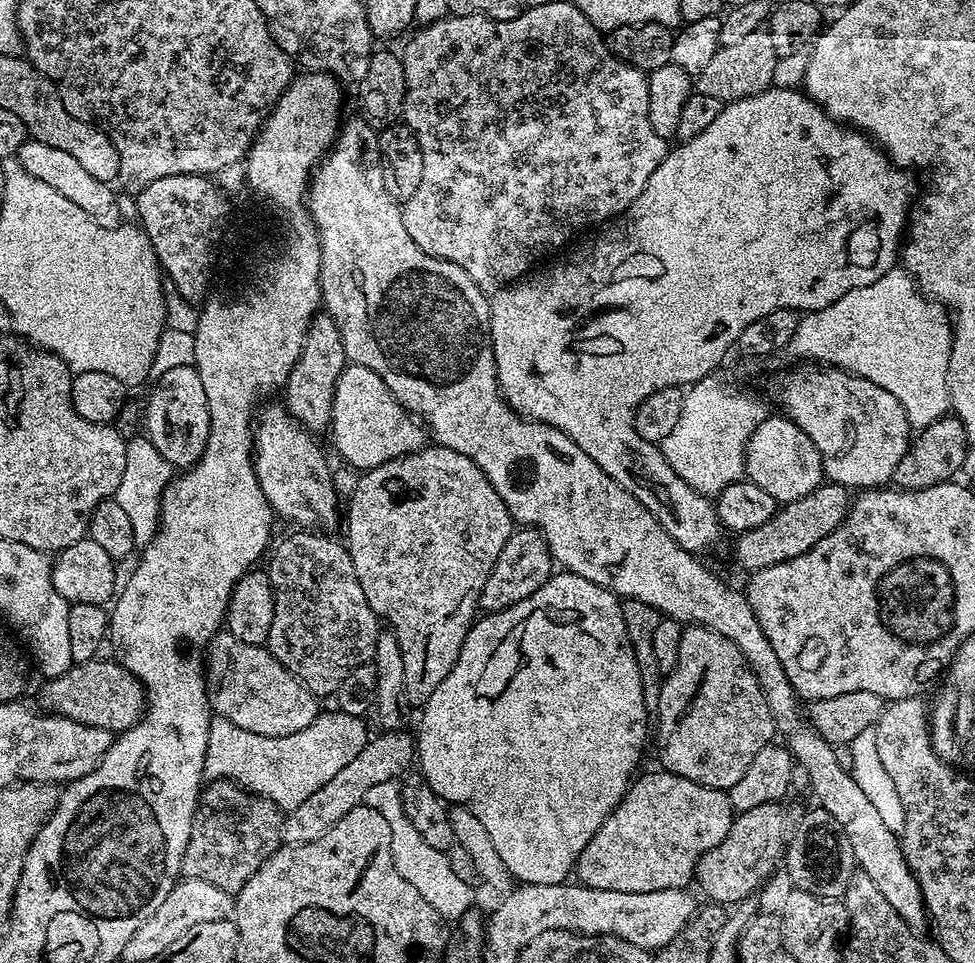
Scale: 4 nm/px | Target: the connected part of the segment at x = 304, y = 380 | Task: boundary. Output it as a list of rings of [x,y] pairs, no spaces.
[[[327,314],[313,316],[310,326],[306,330],[302,354],[298,354],[298,362],[294,362],[288,380],[282,389],[284,407],[308,432],[319,434],[319,432],[327,433],[329,431],[332,423],[336,383],[348,363],[349,358],[344,353],[342,336],[334,318]]]

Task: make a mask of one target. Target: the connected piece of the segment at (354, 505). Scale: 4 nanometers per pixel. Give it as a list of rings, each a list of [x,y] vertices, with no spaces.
[[[425,446],[417,452],[407,452],[405,456],[394,458],[390,462],[380,464],[376,468],[367,469],[364,476],[352,488],[352,497],[348,500],[348,540],[346,547],[353,560],[354,573],[359,585],[366,594],[370,609],[379,618],[388,619],[387,627],[395,634],[402,650],[402,666],[406,666],[406,690],[404,695],[409,705],[422,706],[438,690],[442,678],[450,674],[454,662],[458,662],[458,654],[462,650],[462,642],[466,642],[466,634],[472,628],[480,608],[482,586],[486,586],[486,578],[490,578],[490,570],[494,570],[494,562],[498,562],[498,554],[502,554],[502,546],[511,538],[514,521],[506,502],[498,498],[498,490],[490,486],[490,478],[482,474],[482,470],[466,454],[458,454],[458,450],[450,450],[439,446]]]

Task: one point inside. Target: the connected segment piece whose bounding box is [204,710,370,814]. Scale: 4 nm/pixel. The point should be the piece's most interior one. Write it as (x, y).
(287, 770)

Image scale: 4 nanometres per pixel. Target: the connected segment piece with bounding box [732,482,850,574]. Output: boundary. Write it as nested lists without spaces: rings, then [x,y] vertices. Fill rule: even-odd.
[[[825,482],[802,498],[777,507],[776,512],[762,526],[754,526],[750,530],[739,533],[735,537],[736,545],[732,552],[736,560],[751,574],[762,568],[776,566],[778,562],[786,562],[804,554],[822,538],[826,538],[846,518],[850,507],[850,492],[840,484]]]

